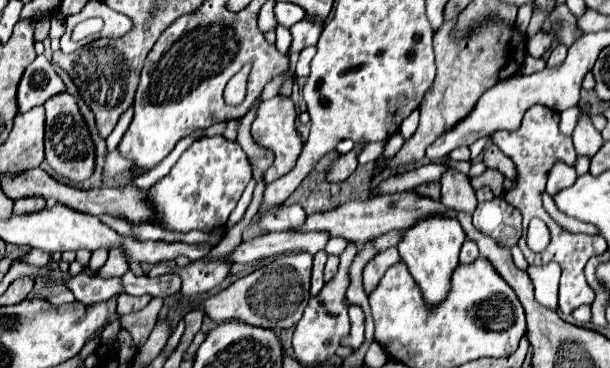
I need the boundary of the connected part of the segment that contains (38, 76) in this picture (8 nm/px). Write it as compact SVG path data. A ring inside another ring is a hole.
M41 54L23 72L17 88L19 112L27 112L33 106L41 106L47 98L65 90L63 80L51 66L51 62Z

